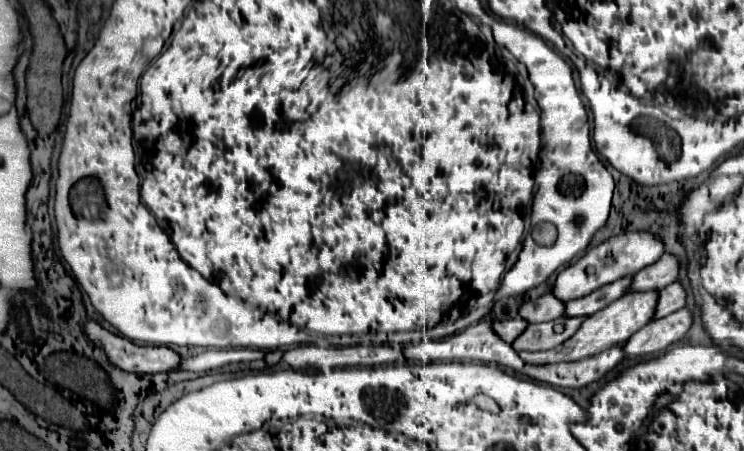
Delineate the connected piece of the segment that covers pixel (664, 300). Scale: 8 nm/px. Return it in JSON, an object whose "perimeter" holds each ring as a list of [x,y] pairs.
{"perimeter":[[[677,280],[677,282],[669,284],[669,288],[663,288],[659,292],[655,318],[663,318],[663,316],[667,316],[671,312],[677,312],[685,304],[687,304],[687,292],[685,292],[685,286]]]}

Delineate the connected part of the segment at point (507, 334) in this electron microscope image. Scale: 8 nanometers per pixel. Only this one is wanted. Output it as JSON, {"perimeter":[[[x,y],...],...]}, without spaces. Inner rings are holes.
{"perimeter":[[[521,316],[511,318],[511,320],[495,320],[495,324],[493,324],[495,332],[497,332],[505,342],[509,342],[509,344],[511,344],[527,326],[529,326],[529,322],[523,320]]]}

